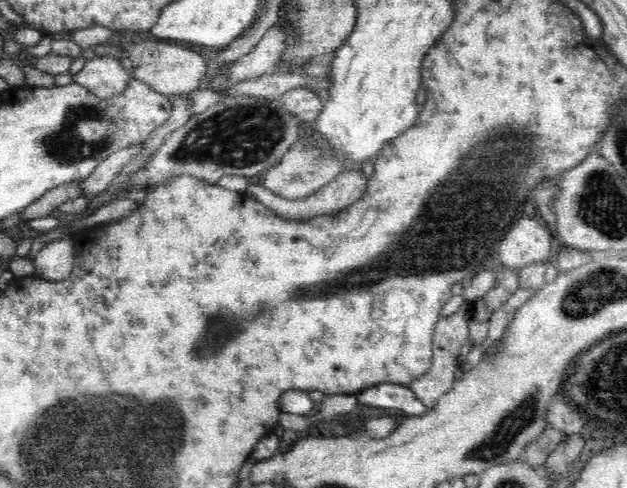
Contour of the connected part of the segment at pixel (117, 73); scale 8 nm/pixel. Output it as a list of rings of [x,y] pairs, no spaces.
[[[90,54],[83,69],[74,75],[73,79],[96,97],[108,99],[112,95],[122,93],[131,76],[122,66],[120,59],[110,55]]]

